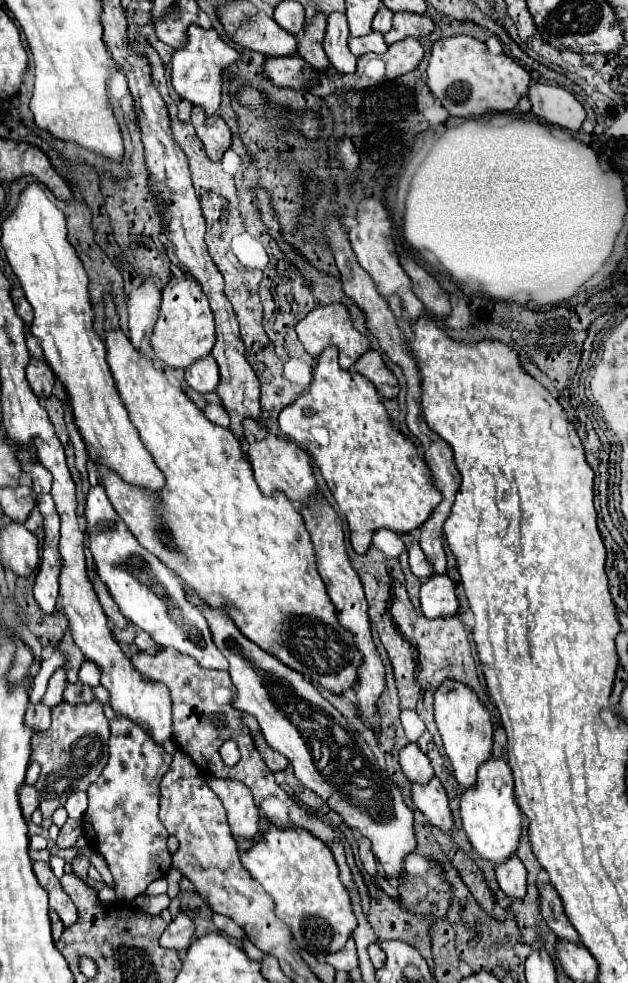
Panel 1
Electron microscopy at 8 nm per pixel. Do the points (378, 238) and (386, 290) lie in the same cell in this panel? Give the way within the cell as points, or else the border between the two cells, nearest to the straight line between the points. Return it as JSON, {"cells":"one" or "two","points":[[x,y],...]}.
{"cells":"one","points":[[391,276]]}

